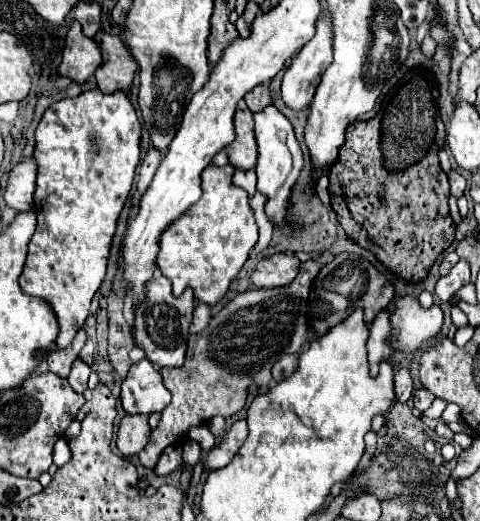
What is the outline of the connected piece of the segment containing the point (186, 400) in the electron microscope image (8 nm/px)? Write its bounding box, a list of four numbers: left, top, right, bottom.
[138,261,323,470]

